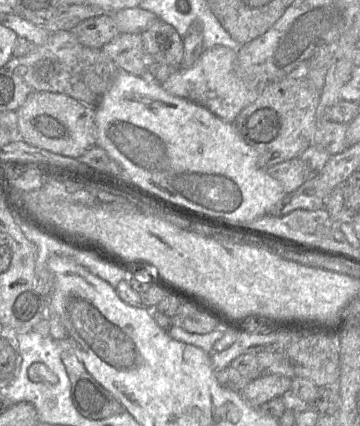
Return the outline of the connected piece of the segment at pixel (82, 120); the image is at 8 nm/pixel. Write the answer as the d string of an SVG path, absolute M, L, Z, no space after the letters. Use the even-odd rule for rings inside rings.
M31 93L16 111L16 137L31 146L78 159L96 145L95 109L64 94Z

